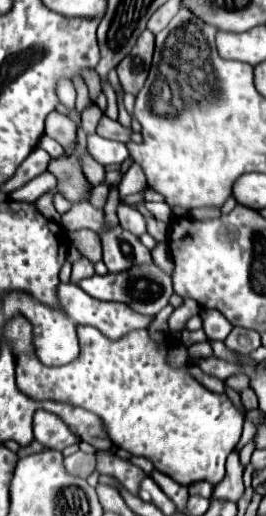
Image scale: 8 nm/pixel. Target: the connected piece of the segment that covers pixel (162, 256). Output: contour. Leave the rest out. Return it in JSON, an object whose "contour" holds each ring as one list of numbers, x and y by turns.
{"contour":[[159,241,159,243,155,245,155,249,151,251,151,255,153,255,155,265,159,265,167,275,173,273,173,259,171,259,171,255,169,255,169,249,167,249,167,243,165,243,165,241]]}

